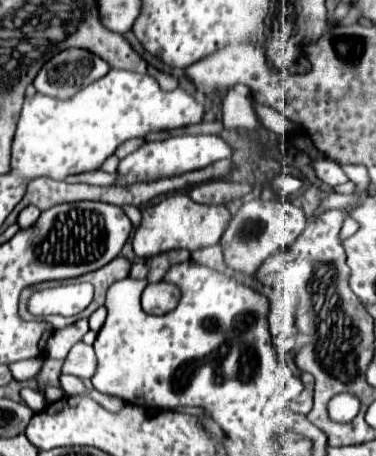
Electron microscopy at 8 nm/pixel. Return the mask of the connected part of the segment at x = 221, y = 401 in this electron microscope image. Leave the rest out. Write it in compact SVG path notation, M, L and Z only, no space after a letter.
M184 261L174 265L164 275L164 281L180 289L180 303L174 311L162 317L148 317L140 307L140 295L146 287L146 279L120 279L106 295L104 307L108 309L106 323L98 331L94 351L98 357L98 371L92 377L94 389L106 395L116 395L126 403L140 407L172 409L172 407L204 407L210 417L234 439L248 439L256 417L264 403L278 387L282 373L282 361L272 335L268 331L270 301L258 291L238 283L222 271L196 265L196 261Z

